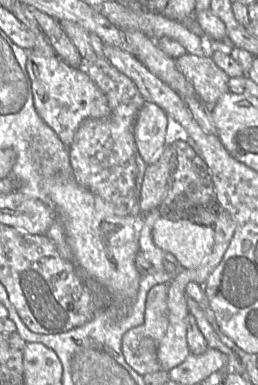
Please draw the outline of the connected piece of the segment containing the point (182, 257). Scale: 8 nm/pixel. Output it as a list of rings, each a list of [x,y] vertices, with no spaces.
[[[160,216],[152,228],[152,238],[164,252],[172,253],[185,269],[194,269],[212,251],[214,227]]]

